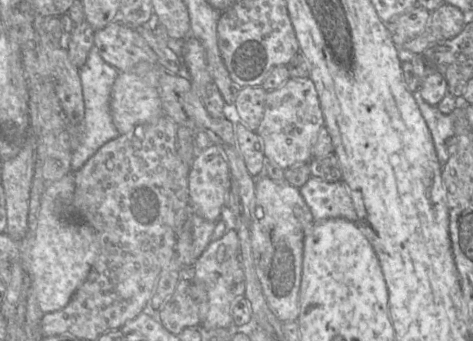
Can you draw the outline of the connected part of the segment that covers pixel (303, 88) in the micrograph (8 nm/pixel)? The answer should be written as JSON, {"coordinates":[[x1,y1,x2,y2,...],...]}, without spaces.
{"coordinates":[[290,78,281,87,267,91,264,116,255,132,264,142,263,151,267,162,287,169,309,163,312,147,323,126,324,116,313,81,310,78]]}

